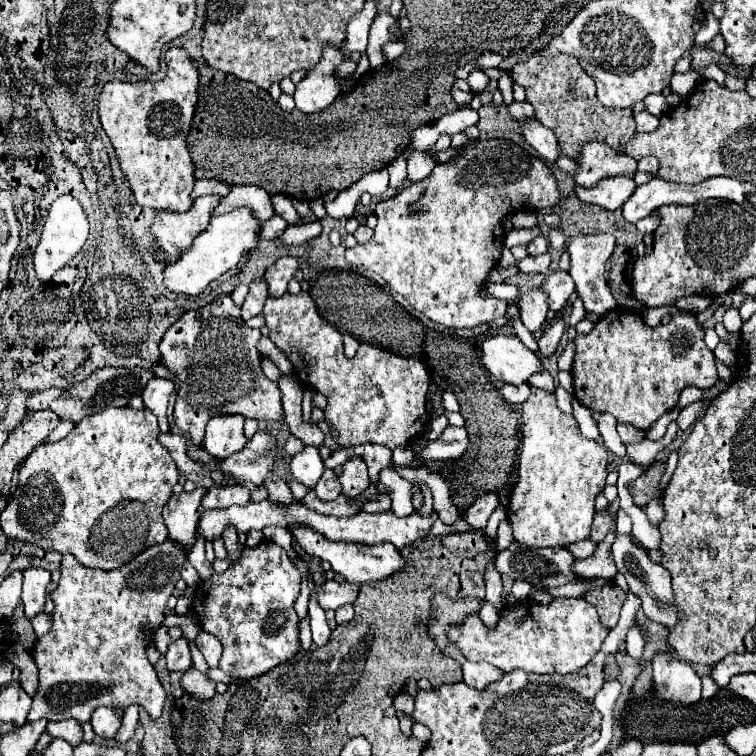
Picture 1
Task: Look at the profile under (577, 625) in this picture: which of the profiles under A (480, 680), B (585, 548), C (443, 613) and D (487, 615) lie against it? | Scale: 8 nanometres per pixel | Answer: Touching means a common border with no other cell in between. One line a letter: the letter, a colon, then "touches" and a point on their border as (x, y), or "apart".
A: touches (487, 662)
B: apart
C: touches (458, 625)
D: touches (485, 624)

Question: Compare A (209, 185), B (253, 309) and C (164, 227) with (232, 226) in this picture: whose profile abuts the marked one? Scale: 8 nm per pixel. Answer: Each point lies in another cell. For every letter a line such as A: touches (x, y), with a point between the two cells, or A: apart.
A: apart
B: apart
C: touches (196, 236)

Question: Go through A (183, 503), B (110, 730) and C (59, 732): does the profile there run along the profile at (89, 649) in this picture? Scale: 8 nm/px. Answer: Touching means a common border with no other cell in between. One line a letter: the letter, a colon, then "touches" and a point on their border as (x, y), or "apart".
A: touches (178, 545)
B: touches (97, 707)
C: touches (66, 719)

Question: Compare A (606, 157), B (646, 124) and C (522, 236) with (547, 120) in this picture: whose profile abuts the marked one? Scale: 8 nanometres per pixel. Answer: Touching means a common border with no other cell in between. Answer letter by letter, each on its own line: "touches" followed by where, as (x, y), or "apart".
A: touches (590, 142)
B: touches (635, 122)
C: apart

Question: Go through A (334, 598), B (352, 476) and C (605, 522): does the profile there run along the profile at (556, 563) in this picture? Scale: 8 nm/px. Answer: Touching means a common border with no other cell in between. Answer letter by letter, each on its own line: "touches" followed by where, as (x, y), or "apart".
A: apart
B: apart
C: apart

